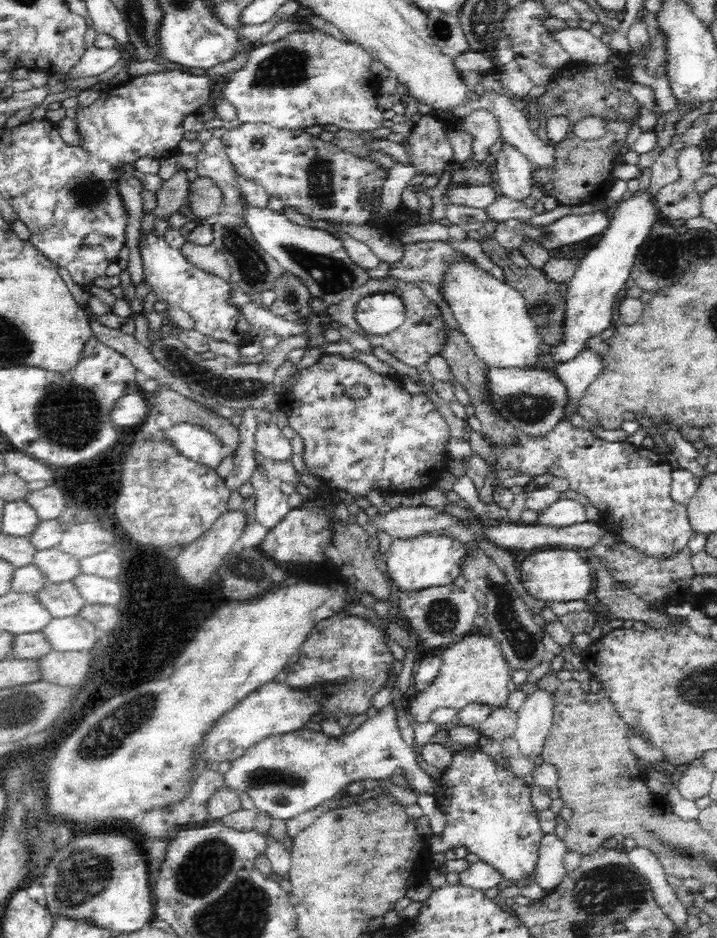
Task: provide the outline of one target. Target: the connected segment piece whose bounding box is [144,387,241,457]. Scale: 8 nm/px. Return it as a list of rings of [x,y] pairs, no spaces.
[[[160,387],[157,392],[144,396],[148,399],[150,407],[158,409],[160,415],[156,418],[156,424],[162,431],[184,422],[203,427],[220,439],[230,456],[236,456],[240,448],[241,433],[239,428],[232,426],[229,419],[221,414],[215,414],[211,408],[168,387]]]

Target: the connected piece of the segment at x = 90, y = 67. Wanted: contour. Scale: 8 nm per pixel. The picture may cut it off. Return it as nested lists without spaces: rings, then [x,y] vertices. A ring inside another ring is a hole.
[[[92,46],[92,48],[88,48],[81,62],[78,62],[78,65],[65,80],[99,76],[112,68],[112,66],[116,66],[124,56],[125,52],[115,47],[97,48],[96,46]]]

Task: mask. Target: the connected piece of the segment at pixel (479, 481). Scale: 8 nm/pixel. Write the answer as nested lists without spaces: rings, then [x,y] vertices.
[[[570,418],[561,419],[552,430],[542,435],[530,435],[516,429],[512,442],[490,443],[494,464],[480,454],[470,454],[464,460],[466,475],[479,493],[490,474],[514,470],[518,475],[552,475],[566,479],[569,488],[586,496],[589,504],[601,514],[600,523],[612,520],[620,527],[621,543],[642,556],[672,558],[680,554],[693,534],[687,515],[687,505],[672,499],[672,466],[667,458],[654,452],[649,443],[634,446],[630,442],[608,442],[598,438],[591,428],[576,428]]]

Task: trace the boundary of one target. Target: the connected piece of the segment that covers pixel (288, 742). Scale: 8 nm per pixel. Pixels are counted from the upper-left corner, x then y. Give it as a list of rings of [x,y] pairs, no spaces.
[[[391,701],[376,710],[376,714],[368,717],[359,728],[338,737],[326,736],[321,731],[313,731],[307,727],[269,736],[230,762],[231,767],[224,774],[225,786],[239,794],[248,794],[257,810],[264,812],[272,820],[290,820],[302,812],[316,808],[326,800],[337,797],[352,782],[390,777],[397,768],[405,772],[410,788],[418,795],[435,796],[437,783],[432,782],[430,775],[418,765],[414,752],[402,738],[397,721],[396,705]]]

